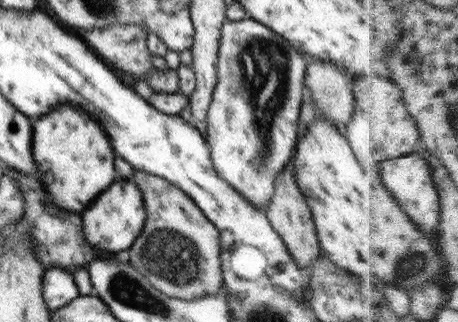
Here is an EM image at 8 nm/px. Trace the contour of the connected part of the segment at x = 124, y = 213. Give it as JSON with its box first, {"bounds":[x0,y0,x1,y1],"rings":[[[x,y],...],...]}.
{"bounds":[80,178,147,254],"rings":[[[118,178],[80,215],[82,232],[87,243],[100,250],[106,250],[108,254],[128,250],[143,231],[147,217],[142,193],[132,178]]]}

